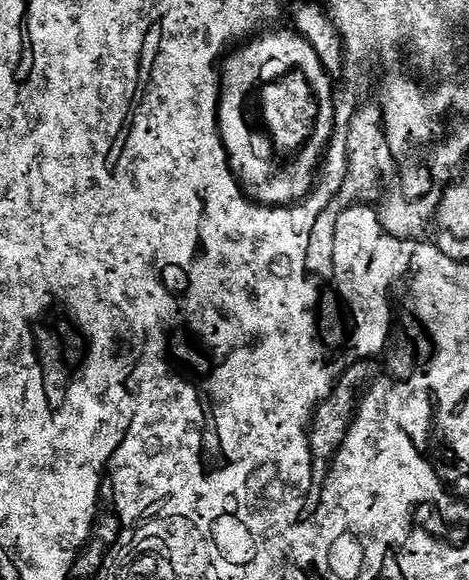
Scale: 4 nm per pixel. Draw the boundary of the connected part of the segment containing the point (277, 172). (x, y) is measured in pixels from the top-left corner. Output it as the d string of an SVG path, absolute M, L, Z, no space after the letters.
M294 31L266 33L248 40L222 62L219 133L231 158L231 169L247 196L260 205L282 207L302 201L310 194L335 131L337 97L331 94L332 74L317 59L317 51L313 51L304 37Z

